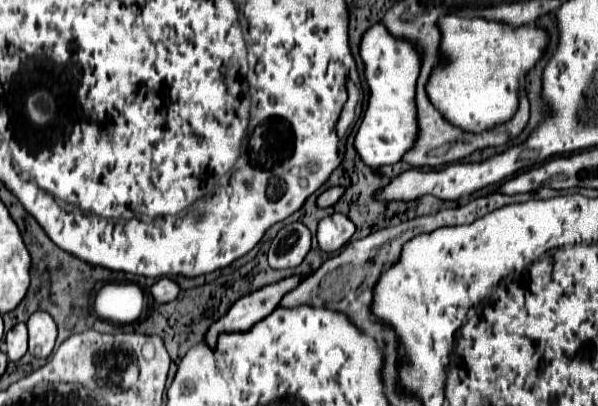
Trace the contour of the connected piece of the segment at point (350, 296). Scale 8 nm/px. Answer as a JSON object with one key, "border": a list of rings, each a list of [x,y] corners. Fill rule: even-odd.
{"border":[[[491,193],[487,197],[477,197],[471,203],[463,205],[463,207],[455,207],[455,209],[445,209],[439,211],[437,215],[427,215],[427,217],[417,217],[405,223],[399,223],[395,227],[387,227],[381,231],[375,231],[371,235],[367,235],[365,239],[359,241],[351,241],[349,245],[345,245],[341,249],[339,255],[327,259],[313,275],[305,277],[295,289],[291,289],[279,303],[279,307],[299,307],[299,305],[311,305],[311,307],[325,307],[325,309],[333,309],[343,313],[353,325],[357,325],[365,335],[375,337],[375,339],[385,339],[385,343],[393,345],[393,341],[389,339],[389,335],[377,327],[373,327],[375,323],[369,321],[367,313],[369,313],[369,303],[371,303],[371,287],[375,285],[379,273],[385,269],[385,265],[391,265],[399,259],[399,251],[403,247],[405,241],[413,239],[419,233],[431,233],[439,227],[445,225],[463,225],[463,223],[473,223],[479,217],[485,217],[487,213],[509,205],[509,203],[521,203],[521,201],[529,201],[533,197],[533,193],[525,193],[525,195],[501,195],[501,193]]]}

